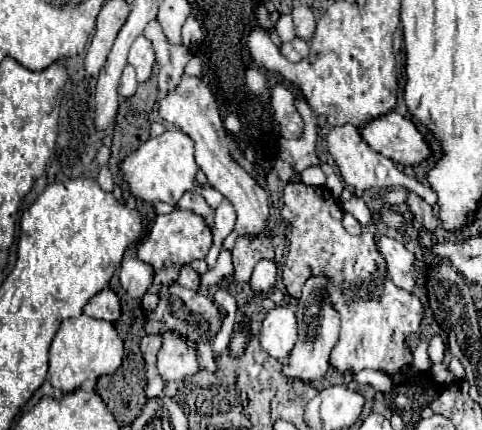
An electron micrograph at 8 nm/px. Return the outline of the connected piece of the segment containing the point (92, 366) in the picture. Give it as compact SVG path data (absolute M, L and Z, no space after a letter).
M81 314L61 322L49 350L49 382L61 392L77 390L85 380L113 374L123 362L123 340L113 324Z

